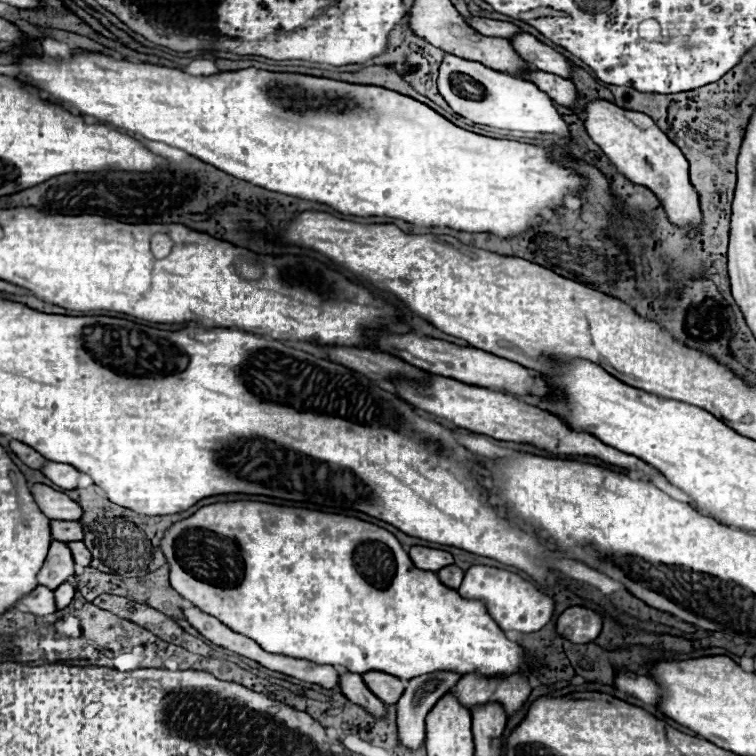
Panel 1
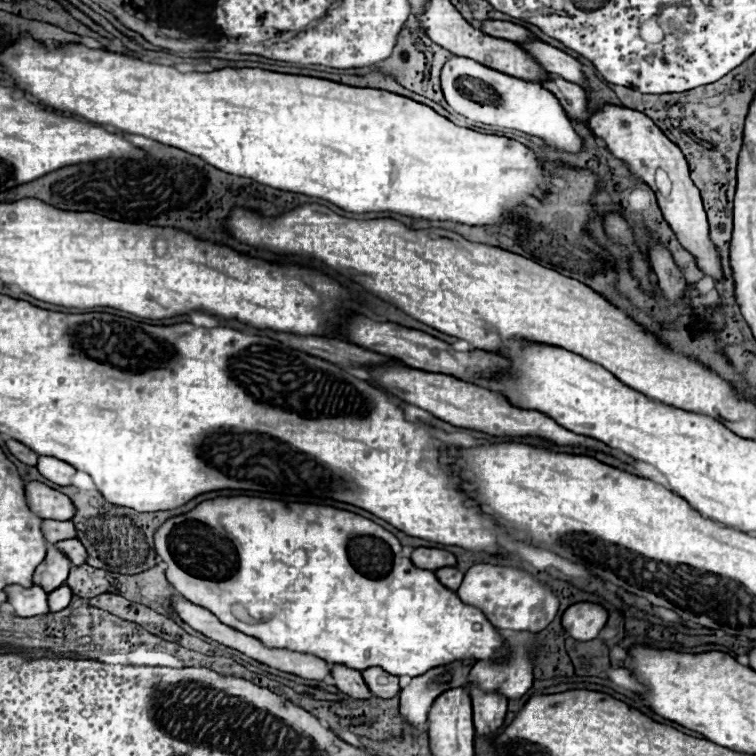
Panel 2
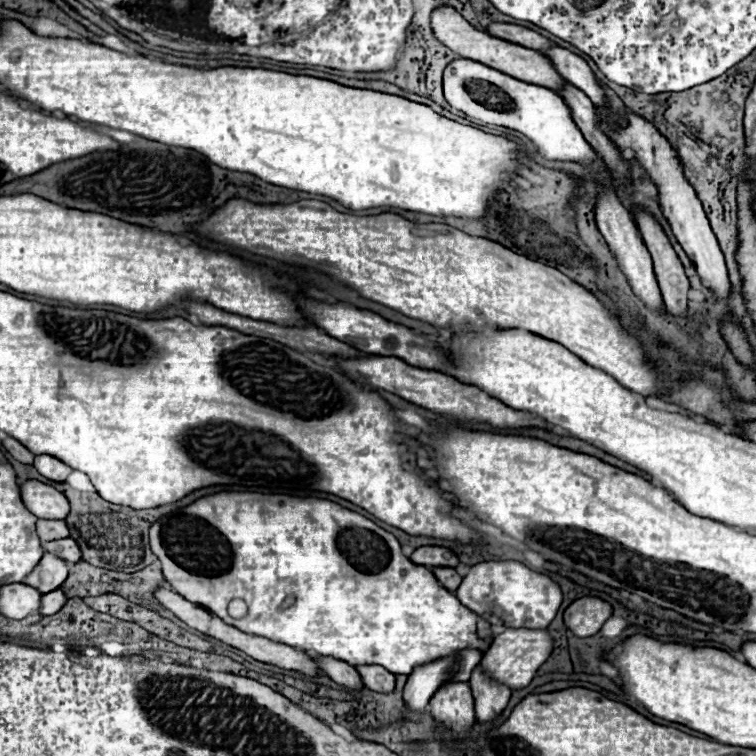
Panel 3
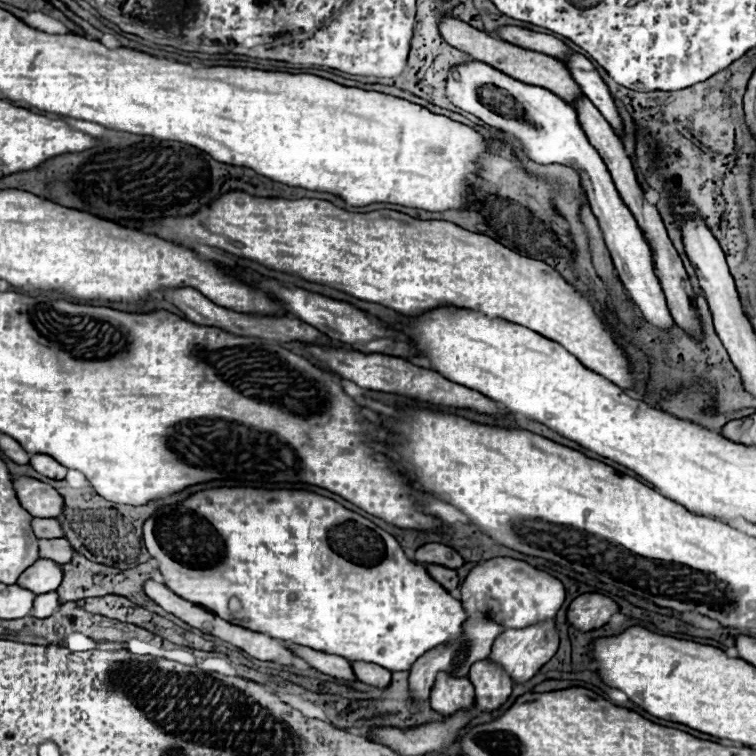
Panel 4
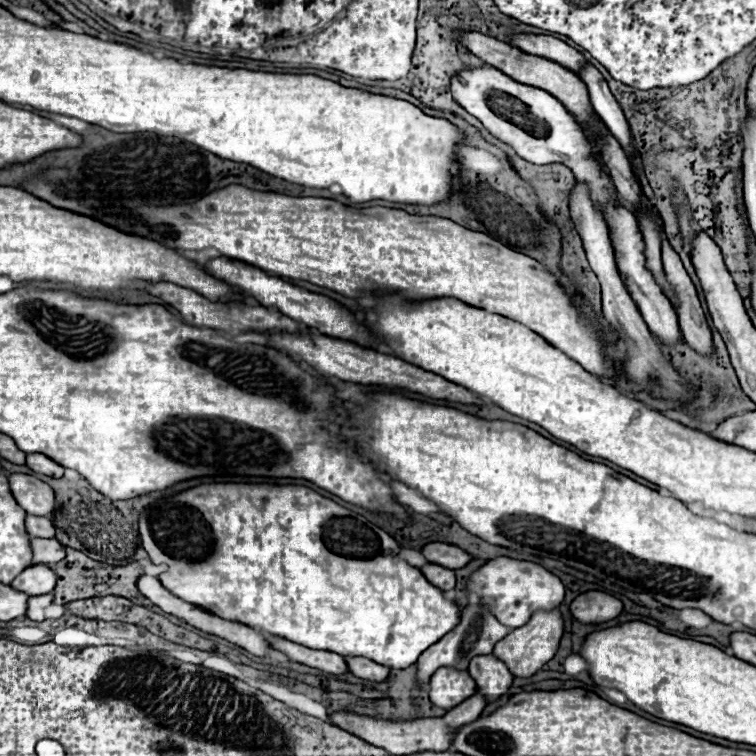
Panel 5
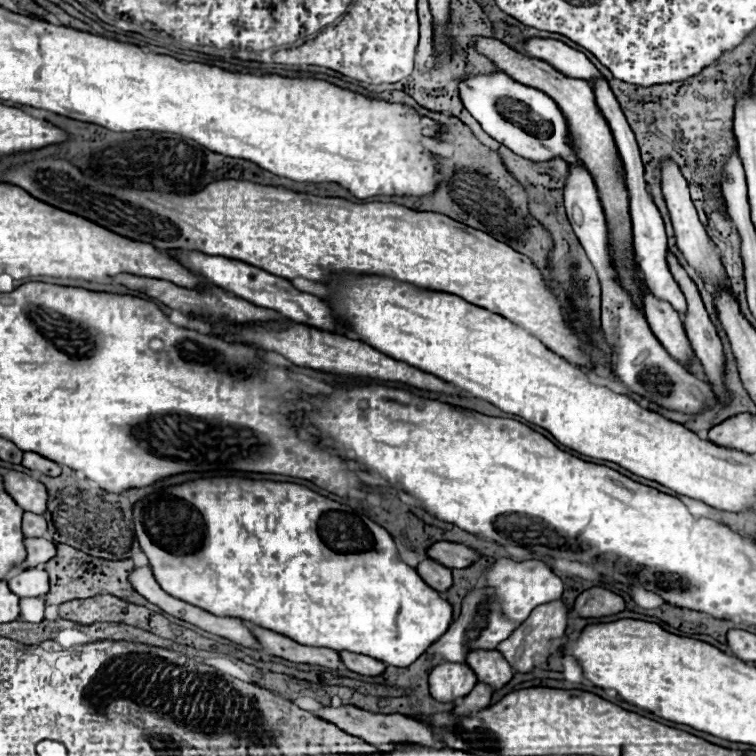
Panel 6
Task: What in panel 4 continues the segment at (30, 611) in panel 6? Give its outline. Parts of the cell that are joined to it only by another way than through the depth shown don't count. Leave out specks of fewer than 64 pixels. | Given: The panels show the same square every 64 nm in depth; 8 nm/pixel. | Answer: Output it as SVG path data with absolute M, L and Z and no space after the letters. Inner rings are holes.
M40 594L36 600L34 600L34 616L36 618L48 618L52 616L52 612L60 606L58 602L58 594Z

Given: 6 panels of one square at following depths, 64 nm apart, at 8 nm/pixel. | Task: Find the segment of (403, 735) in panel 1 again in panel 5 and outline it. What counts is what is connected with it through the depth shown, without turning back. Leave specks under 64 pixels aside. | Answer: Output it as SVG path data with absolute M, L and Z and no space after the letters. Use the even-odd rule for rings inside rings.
M474 606L474 608L464 608L462 610L462 620L460 626L456 626L450 634L446 634L446 638L442 638L440 642L436 642L434 646L430 646L420 658L418 658L418 670L416 670L416 680L420 682L422 688L428 688L432 674L438 668L456 668L456 670L466 670L470 660L474 656L486 656L492 654L492 648L498 640L504 638L504 634L510 632L508 626L502 626L488 610L482 610L482 606Z

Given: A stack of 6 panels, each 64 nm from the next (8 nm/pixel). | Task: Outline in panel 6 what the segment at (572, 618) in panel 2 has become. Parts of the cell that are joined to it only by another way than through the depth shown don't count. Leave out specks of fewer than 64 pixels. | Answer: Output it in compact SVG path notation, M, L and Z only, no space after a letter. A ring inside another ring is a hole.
M590 588L586 592L582 592L576 602L574 602L574 610L582 616L582 618L600 618L600 616L612 616L624 610L624 600L604 588Z

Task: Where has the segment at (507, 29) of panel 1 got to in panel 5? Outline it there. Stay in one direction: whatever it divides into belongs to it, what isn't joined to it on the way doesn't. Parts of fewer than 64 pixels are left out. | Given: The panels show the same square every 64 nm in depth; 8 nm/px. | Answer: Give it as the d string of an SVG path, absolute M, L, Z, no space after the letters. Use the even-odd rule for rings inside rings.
M510 34L510 40L514 42L514 46L518 46L520 50L534 54L534 56L542 56L542 58L550 58L558 64L562 64L564 68L578 72L582 68L582 64L586 62L584 56L574 50L572 46L568 46L566 42L554 38L554 36L538 36L538 34Z

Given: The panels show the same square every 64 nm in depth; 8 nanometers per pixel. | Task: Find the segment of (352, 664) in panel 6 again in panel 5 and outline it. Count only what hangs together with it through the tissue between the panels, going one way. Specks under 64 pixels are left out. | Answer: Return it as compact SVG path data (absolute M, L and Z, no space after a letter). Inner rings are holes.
M346 658L348 662L348 670L364 680L372 680L372 682L384 682L390 674L390 668L386 666L378 666L376 662L370 662L366 658Z

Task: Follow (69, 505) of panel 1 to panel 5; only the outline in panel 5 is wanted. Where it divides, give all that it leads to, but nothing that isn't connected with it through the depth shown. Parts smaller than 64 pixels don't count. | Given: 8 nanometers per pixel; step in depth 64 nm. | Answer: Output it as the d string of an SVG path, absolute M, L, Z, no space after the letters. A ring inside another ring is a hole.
M10 474L10 490L16 502L34 516L50 516L56 510L54 490L30 474Z

